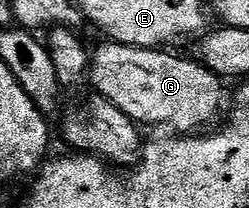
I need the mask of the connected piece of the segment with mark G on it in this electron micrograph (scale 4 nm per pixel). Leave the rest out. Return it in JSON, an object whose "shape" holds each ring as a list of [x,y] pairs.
{"shape":[[[106,44],[96,53],[94,50],[89,61],[89,82],[95,88],[92,90],[121,107],[136,123],[167,125],[171,121],[175,131],[199,131],[218,115],[224,82],[198,60],[186,61],[167,53],[171,51]]]}

